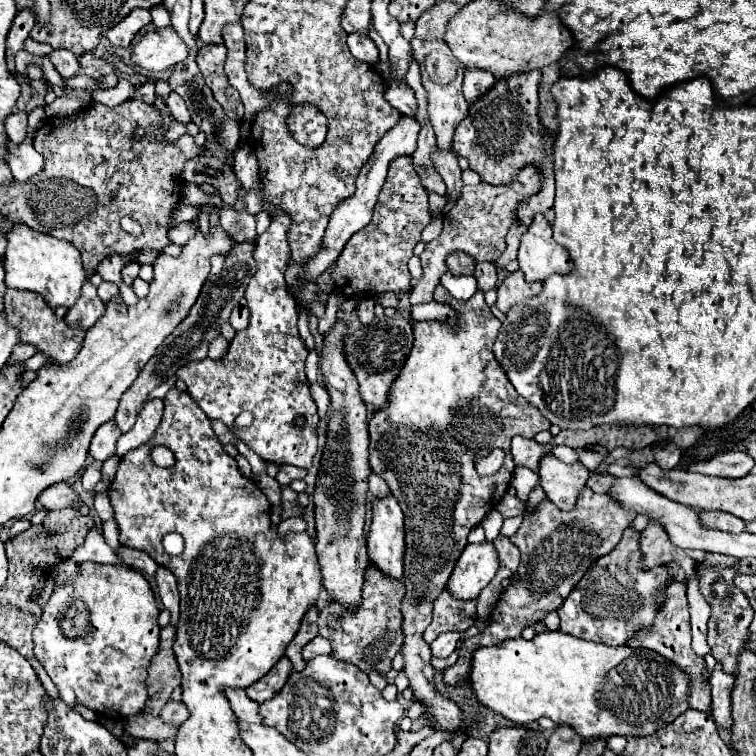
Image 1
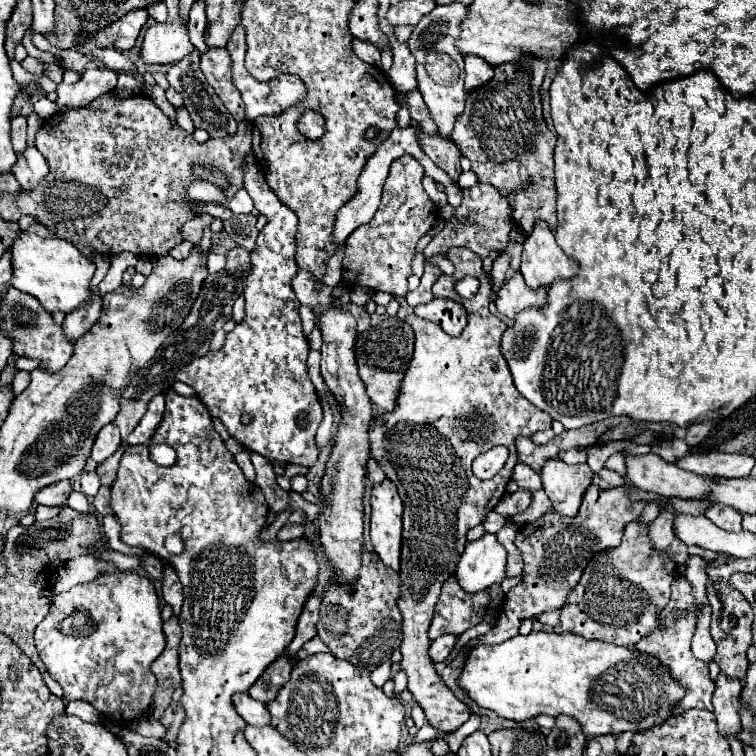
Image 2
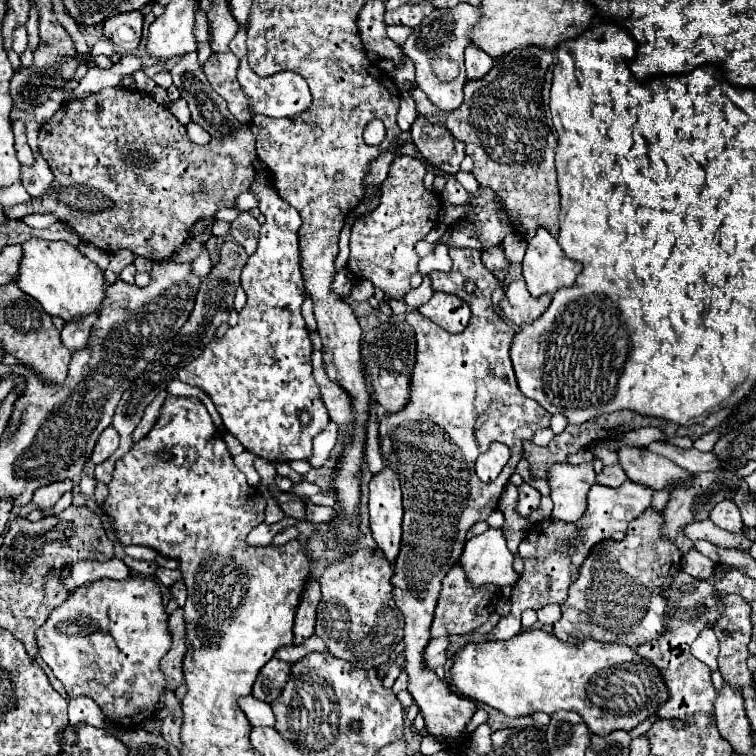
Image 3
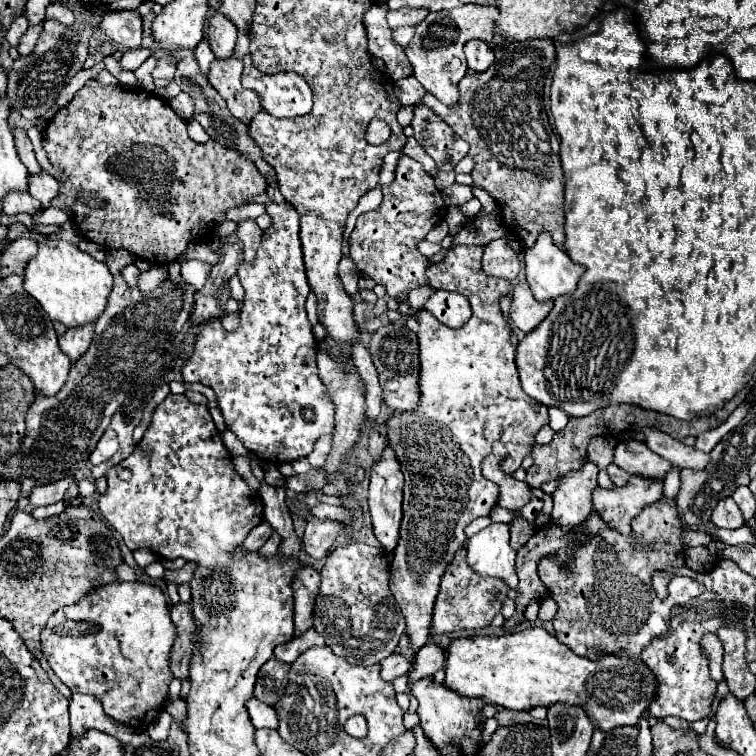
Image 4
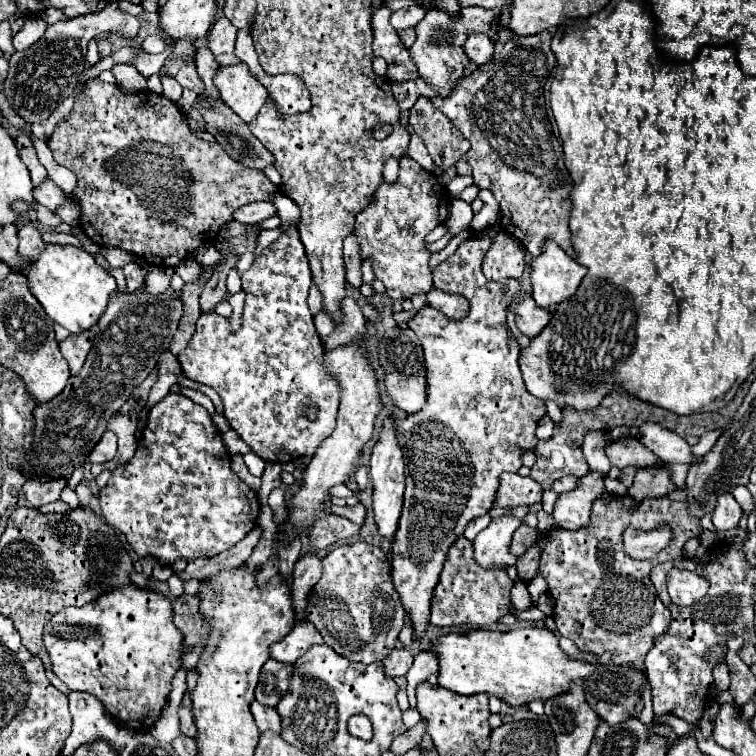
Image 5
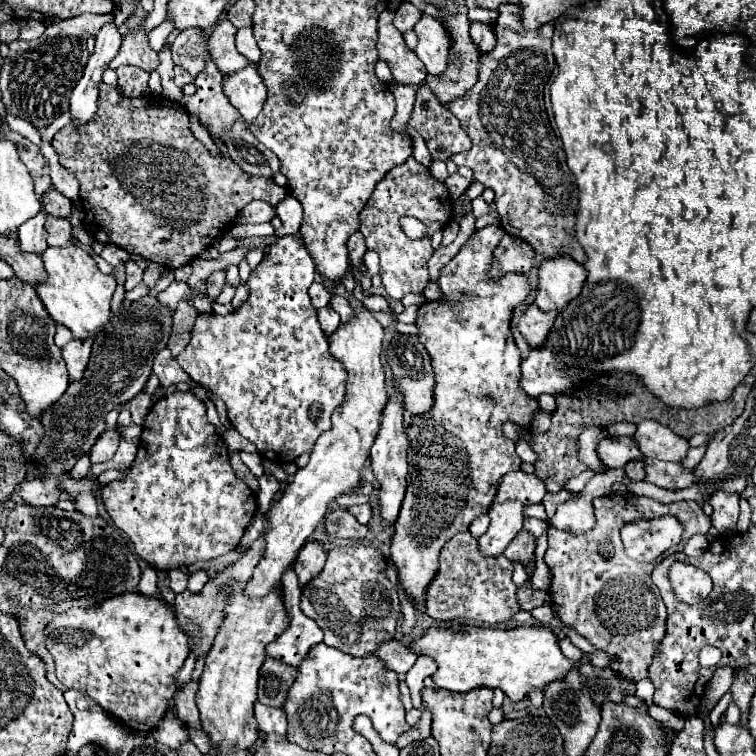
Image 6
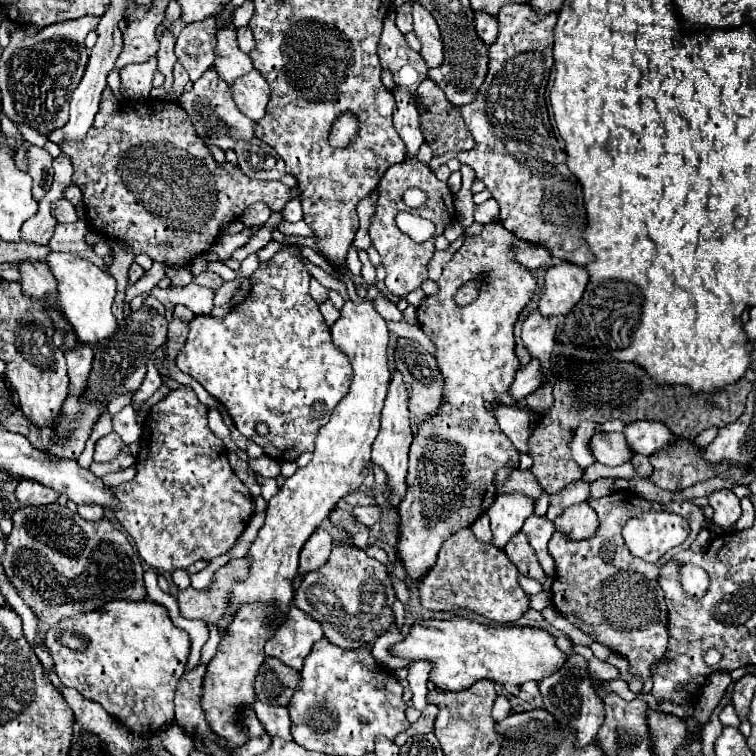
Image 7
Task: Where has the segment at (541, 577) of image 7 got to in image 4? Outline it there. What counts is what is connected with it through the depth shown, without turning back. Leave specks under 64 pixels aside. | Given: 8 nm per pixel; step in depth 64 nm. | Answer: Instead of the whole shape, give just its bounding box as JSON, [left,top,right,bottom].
[510,518,536,550]

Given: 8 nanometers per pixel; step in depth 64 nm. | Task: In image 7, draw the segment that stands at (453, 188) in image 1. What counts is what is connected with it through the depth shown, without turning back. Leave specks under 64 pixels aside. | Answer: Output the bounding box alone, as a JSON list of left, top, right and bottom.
[418,78,474,156]

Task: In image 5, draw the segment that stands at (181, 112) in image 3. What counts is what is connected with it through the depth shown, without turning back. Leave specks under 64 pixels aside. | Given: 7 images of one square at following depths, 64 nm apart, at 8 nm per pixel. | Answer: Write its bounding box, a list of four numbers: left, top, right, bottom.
[176,88,197,114]

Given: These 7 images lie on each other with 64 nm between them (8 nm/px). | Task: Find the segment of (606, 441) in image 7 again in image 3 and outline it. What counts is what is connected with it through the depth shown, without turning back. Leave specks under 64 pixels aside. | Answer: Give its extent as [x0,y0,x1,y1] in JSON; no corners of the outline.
[618,446,690,490]

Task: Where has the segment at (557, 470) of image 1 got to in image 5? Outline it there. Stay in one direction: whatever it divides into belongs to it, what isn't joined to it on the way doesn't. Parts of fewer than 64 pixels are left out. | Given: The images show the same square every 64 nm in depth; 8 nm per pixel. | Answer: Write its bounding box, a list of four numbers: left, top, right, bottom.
[554,472,606,530]

